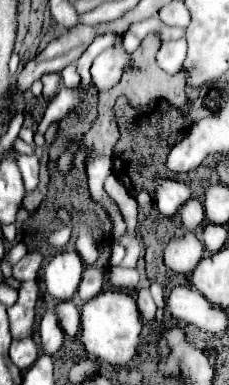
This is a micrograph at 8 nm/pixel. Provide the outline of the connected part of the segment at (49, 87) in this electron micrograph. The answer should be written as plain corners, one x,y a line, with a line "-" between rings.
43,74
41,82
43,82
43,98
47,102
51,102
61,90
61,76
59,74

